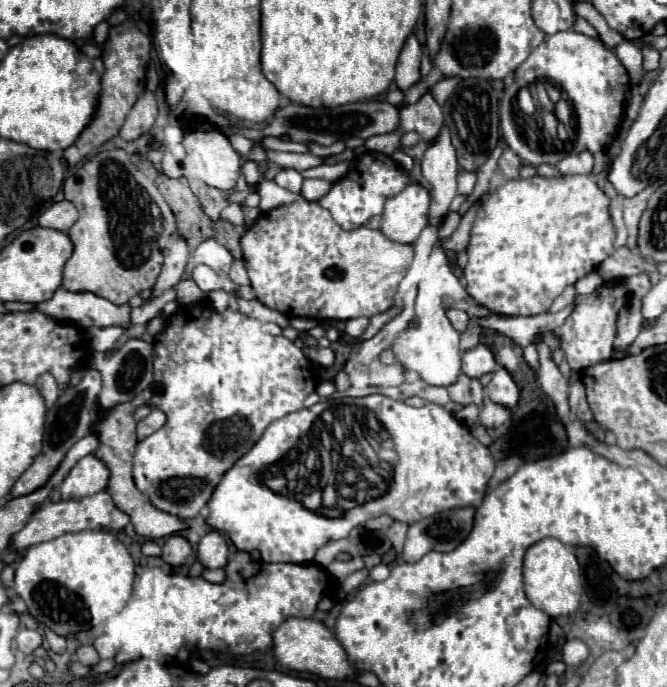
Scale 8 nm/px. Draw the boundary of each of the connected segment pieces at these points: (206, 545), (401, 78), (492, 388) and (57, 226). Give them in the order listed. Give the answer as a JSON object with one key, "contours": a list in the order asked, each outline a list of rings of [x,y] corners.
{"contours":[[[[211,530],[201,538],[197,558],[205,568],[223,568],[227,564],[227,556],[229,556],[229,544],[221,532]]],[[[411,34],[399,54],[397,60],[397,74],[395,74],[395,84],[401,90],[409,90],[413,84],[419,82],[419,66],[421,66],[421,44],[415,34]]],[[[499,368],[493,374],[491,382],[487,384],[487,394],[493,402],[497,402],[501,406],[507,406],[511,410],[517,406],[517,400],[519,400],[519,388],[505,368]]],[[[61,200],[61,202],[51,204],[50,207],[39,216],[39,226],[67,232],[67,230],[75,224],[77,218],[79,218],[77,208],[75,208],[71,202]]]]}

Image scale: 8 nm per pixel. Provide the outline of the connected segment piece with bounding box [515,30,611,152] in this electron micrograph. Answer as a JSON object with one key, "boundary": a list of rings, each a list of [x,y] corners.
{"boundary":[[[557,32],[553,36],[547,36],[545,42],[533,50],[533,54],[529,54],[529,58],[515,70],[515,82],[519,86],[527,86],[533,80],[539,78],[547,78],[555,84],[559,84],[569,100],[573,102],[575,114],[577,114],[577,128],[579,128],[579,142],[585,144],[585,148],[589,152],[599,152],[605,150],[609,146],[609,132],[605,130],[607,126],[607,114],[609,114],[609,102],[611,102],[611,84],[609,84],[609,76],[607,76],[607,48],[597,40],[597,38],[589,38],[585,34],[579,32]]]}

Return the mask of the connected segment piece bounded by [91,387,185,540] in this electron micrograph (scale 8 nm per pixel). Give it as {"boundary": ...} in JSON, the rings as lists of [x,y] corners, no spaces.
{"boundary":[[[151,387],[146,388],[140,393],[140,396],[136,396],[131,402],[127,404],[121,404],[121,406],[115,406],[111,408],[109,412],[105,412],[105,416],[95,422],[91,428],[99,434],[101,438],[101,446],[95,450],[95,456],[101,458],[109,470],[111,470],[111,478],[109,478],[109,494],[113,496],[117,508],[121,508],[123,512],[127,512],[131,516],[131,522],[135,526],[135,532],[145,536],[145,538],[165,538],[165,536],[171,536],[179,530],[185,528],[185,524],[171,516],[171,514],[165,514],[161,510],[157,510],[149,498],[145,498],[145,494],[141,494],[133,482],[133,476],[131,476],[131,466],[133,466],[133,454],[135,454],[135,446],[137,446],[137,434],[135,434],[135,428],[137,428],[137,422],[133,418],[135,410],[142,405],[145,405],[151,398]]]}

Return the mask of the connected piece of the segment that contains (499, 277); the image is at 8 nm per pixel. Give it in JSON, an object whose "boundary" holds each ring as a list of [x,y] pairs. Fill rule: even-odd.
{"boundary":[[[592,173],[565,178],[535,176],[509,180],[499,186],[481,200],[481,208],[471,230],[471,242],[467,248],[469,262],[463,270],[467,292],[495,314],[537,316],[549,312],[553,300],[565,290],[565,286],[575,284],[585,274],[593,272],[613,252],[615,228],[607,206],[609,198],[597,186]]]}

